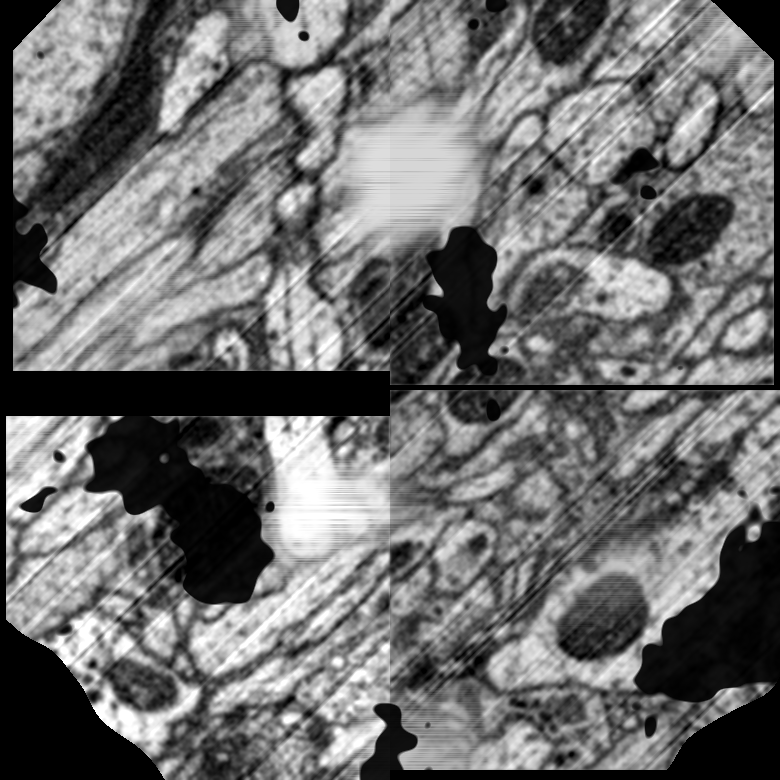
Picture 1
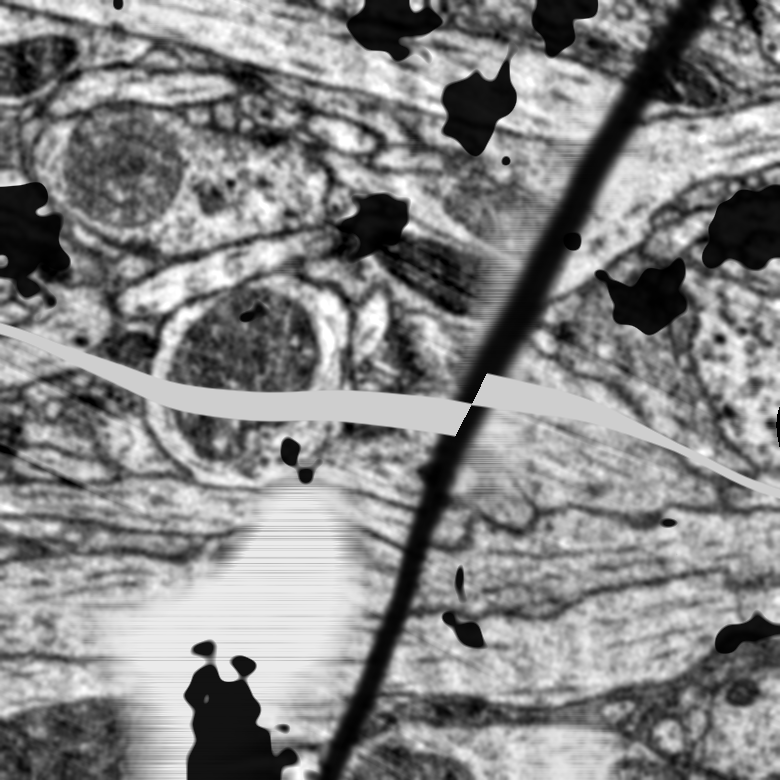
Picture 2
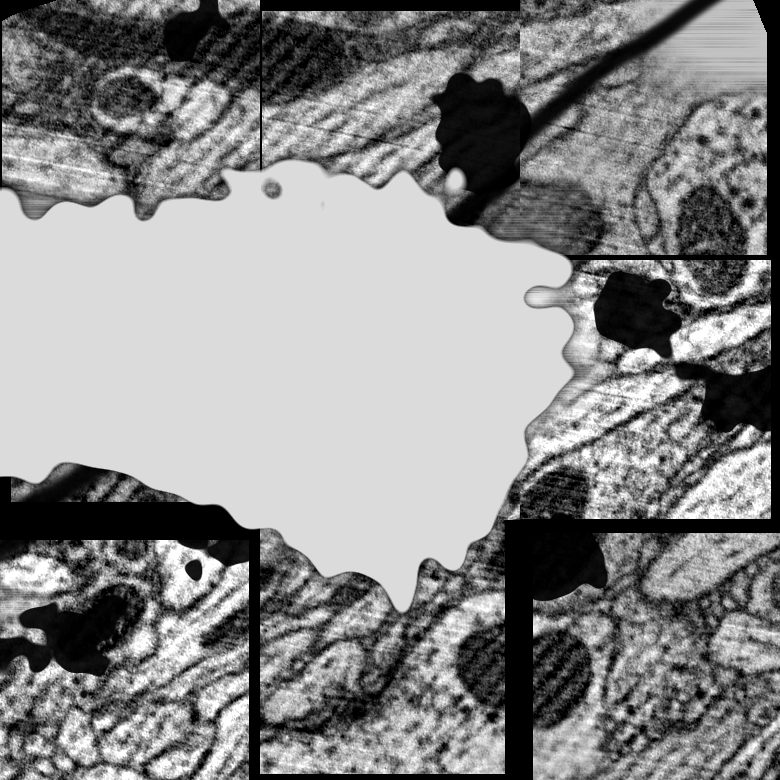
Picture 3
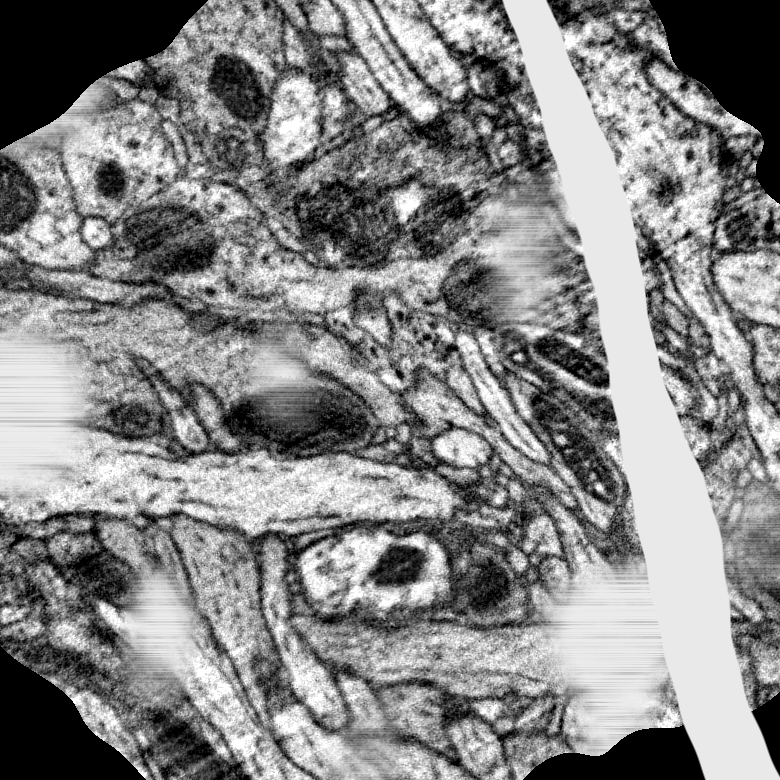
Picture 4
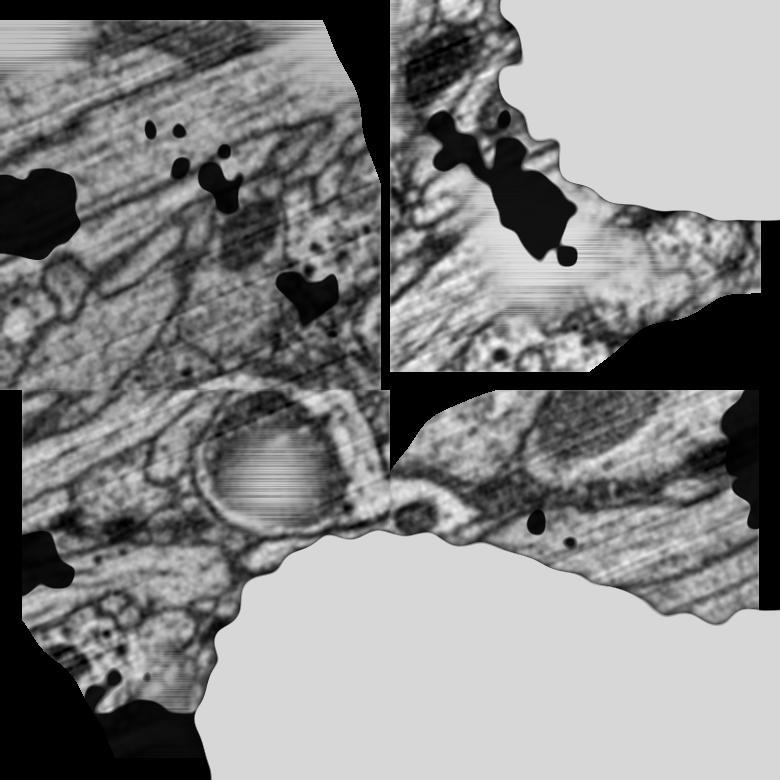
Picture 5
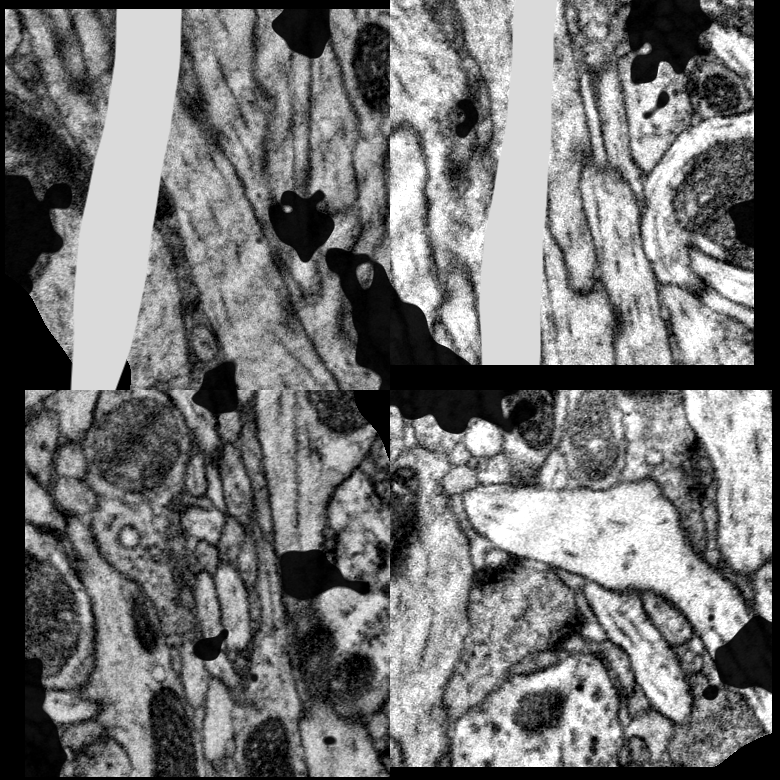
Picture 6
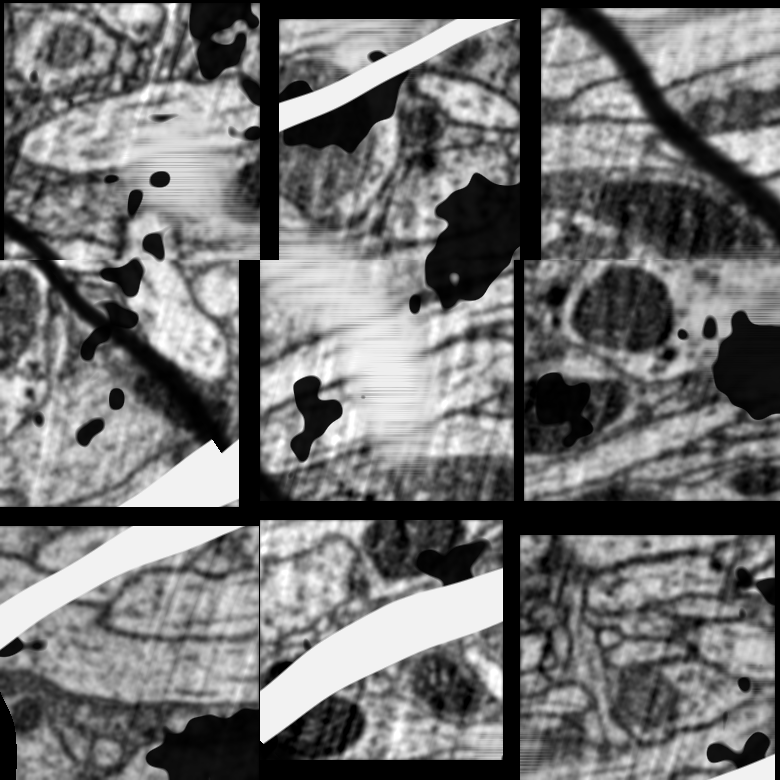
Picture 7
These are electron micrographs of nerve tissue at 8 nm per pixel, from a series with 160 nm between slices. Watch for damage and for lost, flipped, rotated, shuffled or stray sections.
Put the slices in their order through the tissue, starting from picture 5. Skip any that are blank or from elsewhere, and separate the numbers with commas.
5, 2, 6, 7, 3, 1, 4

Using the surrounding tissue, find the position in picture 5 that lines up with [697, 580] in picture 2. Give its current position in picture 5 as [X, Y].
[191, 91]

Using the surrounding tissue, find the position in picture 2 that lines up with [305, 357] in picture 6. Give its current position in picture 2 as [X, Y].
[658, 613]

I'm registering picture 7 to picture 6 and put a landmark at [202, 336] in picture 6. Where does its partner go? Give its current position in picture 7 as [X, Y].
[178, 714]

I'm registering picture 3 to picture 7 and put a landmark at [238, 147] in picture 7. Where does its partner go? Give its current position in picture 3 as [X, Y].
[616, 567]

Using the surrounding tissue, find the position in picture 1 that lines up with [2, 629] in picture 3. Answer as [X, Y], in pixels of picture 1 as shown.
[738, 136]

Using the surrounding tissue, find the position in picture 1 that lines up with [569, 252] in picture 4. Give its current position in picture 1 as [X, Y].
[550, 585]

